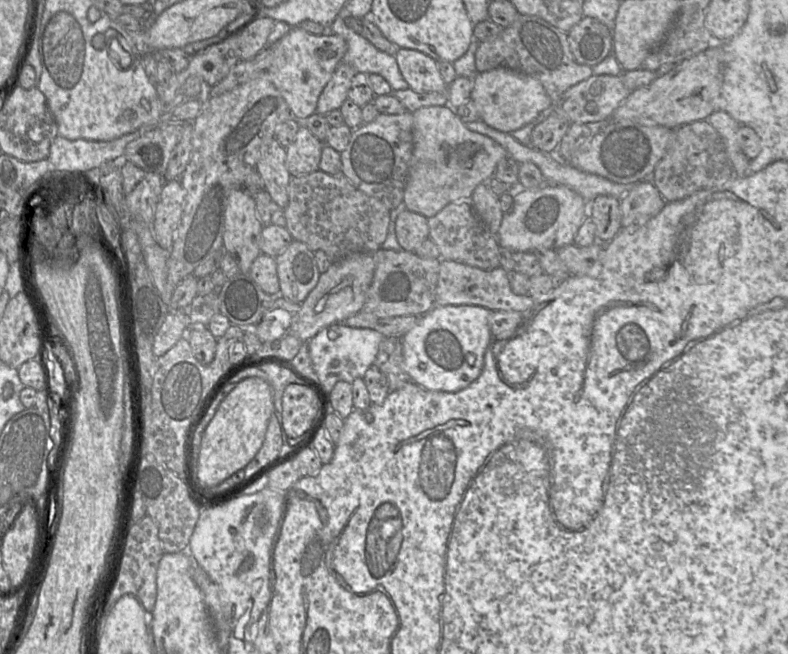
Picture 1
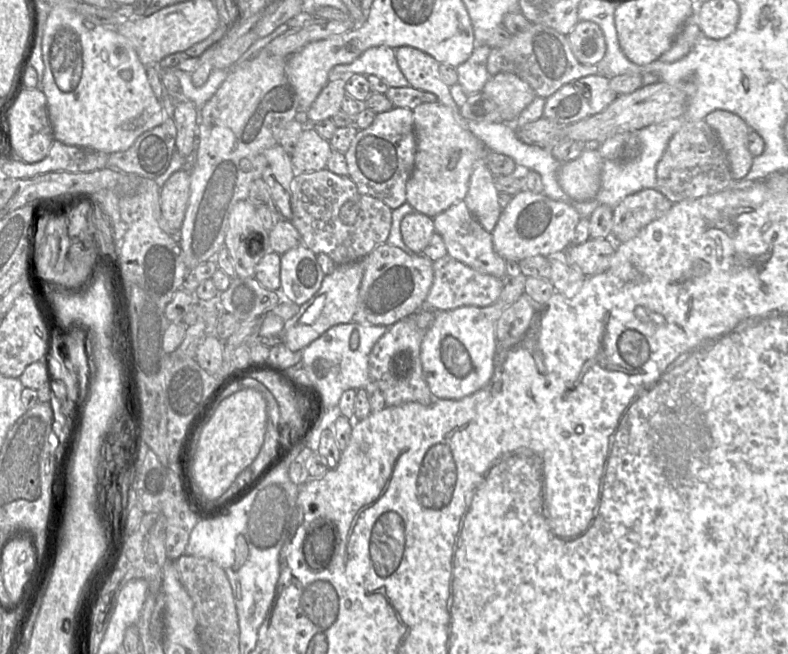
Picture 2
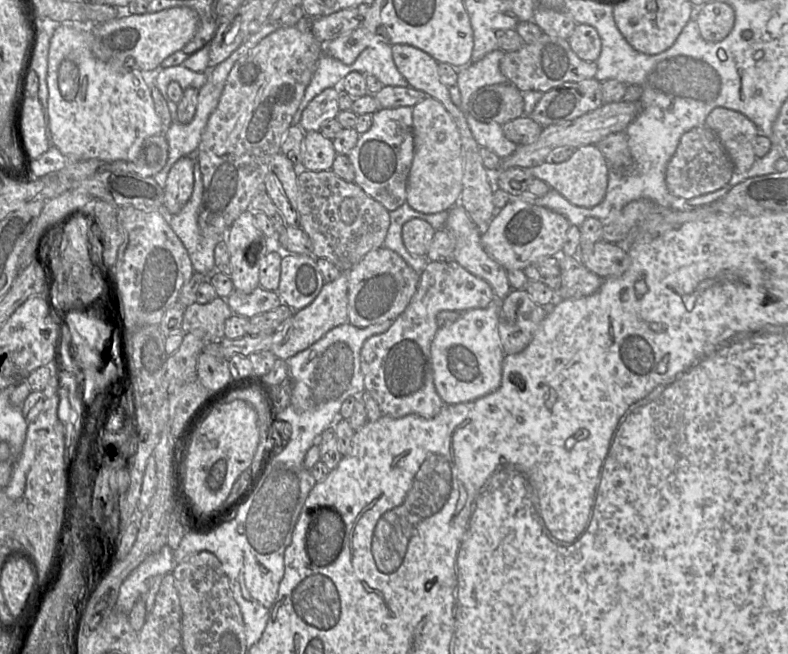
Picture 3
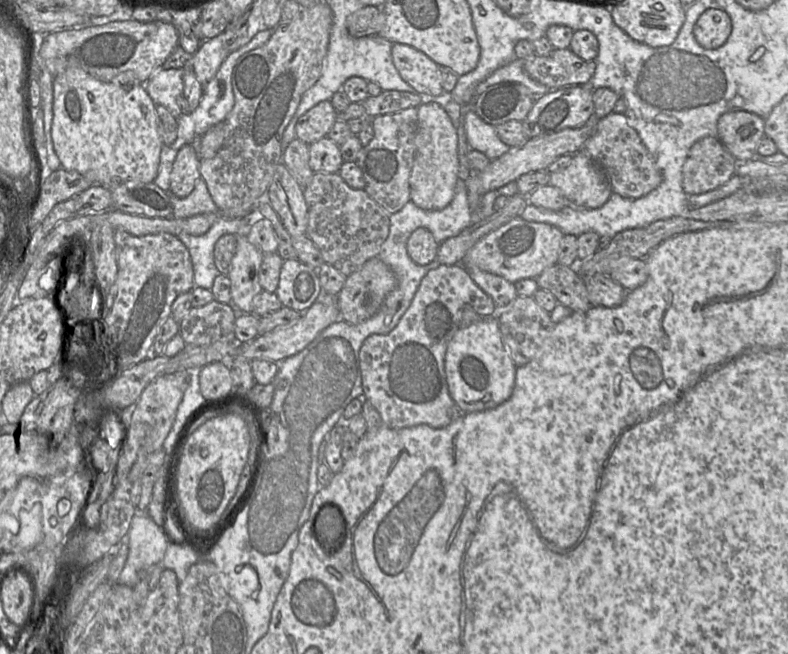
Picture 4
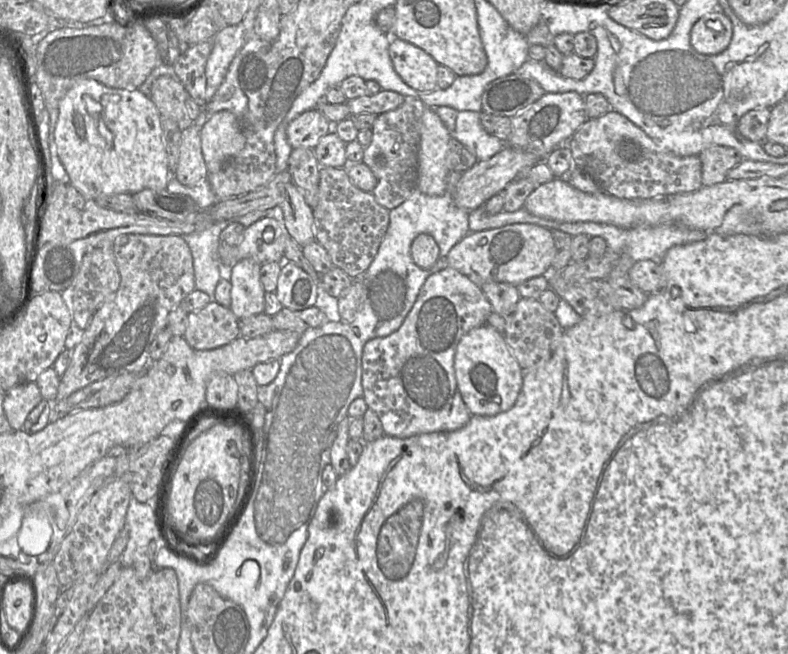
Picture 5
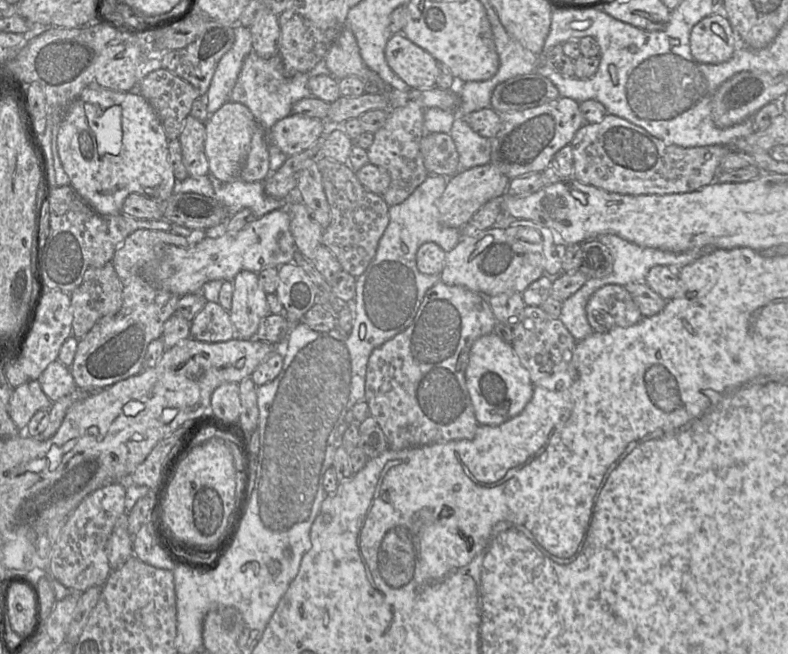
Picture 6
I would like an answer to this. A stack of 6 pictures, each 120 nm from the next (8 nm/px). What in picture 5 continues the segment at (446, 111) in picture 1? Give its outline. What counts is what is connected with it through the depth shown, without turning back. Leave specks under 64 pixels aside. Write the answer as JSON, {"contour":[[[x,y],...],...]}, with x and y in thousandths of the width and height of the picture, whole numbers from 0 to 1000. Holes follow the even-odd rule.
{"contour":[[[541,164],[534,180],[529,287],[544,300],[563,297],[567,283],[569,220],[574,205],[549,165]]]}

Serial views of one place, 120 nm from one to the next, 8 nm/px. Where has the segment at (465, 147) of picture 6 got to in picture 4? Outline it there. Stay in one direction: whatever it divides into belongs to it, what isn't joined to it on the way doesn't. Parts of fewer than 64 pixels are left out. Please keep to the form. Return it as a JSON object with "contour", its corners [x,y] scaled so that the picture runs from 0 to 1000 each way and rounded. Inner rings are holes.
{"contour":[[[600,157],[585,161],[584,173],[589,179],[591,211],[596,228],[612,232],[622,245],[631,243],[647,228],[632,209],[629,193],[617,188],[600,170]]]}

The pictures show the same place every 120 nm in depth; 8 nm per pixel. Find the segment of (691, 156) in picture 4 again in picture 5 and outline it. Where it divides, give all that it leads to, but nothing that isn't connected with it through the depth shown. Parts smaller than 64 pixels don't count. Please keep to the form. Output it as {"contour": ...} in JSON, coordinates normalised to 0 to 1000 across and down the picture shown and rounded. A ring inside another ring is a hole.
{"contour":[[[902,222],[887,234],[891,251],[891,284],[919,278],[925,260],[937,252],[943,240],[929,225]]]}

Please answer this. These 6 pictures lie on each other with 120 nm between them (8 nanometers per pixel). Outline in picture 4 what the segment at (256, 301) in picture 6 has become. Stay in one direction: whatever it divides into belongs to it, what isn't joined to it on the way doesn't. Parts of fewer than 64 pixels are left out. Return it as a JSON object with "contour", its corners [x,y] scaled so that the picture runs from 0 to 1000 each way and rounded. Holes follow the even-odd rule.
{"contour":[[[301,361],[301,379],[289,416],[293,463],[303,479],[320,479],[321,456],[334,445],[329,414],[336,388],[316,370],[313,361]]]}

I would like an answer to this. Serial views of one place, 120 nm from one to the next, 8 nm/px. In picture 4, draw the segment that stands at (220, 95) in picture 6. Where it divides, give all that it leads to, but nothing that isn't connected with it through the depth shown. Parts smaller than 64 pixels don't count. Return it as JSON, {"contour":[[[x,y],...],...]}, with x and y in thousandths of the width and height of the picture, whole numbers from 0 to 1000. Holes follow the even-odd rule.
{"contour":[[[284,49],[256,63],[241,92],[241,104],[256,130],[261,130],[274,115],[291,81],[286,73]]]}

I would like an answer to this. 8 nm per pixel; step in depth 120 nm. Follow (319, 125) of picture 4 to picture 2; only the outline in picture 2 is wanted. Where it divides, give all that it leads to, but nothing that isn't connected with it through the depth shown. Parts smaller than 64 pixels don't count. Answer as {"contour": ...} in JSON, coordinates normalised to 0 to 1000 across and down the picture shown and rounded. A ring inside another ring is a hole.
{"contour":[[[435,121],[416,124],[390,168],[390,177],[395,188],[401,190],[412,182],[420,182],[433,168],[439,144],[438,127],[439,124]]]}

